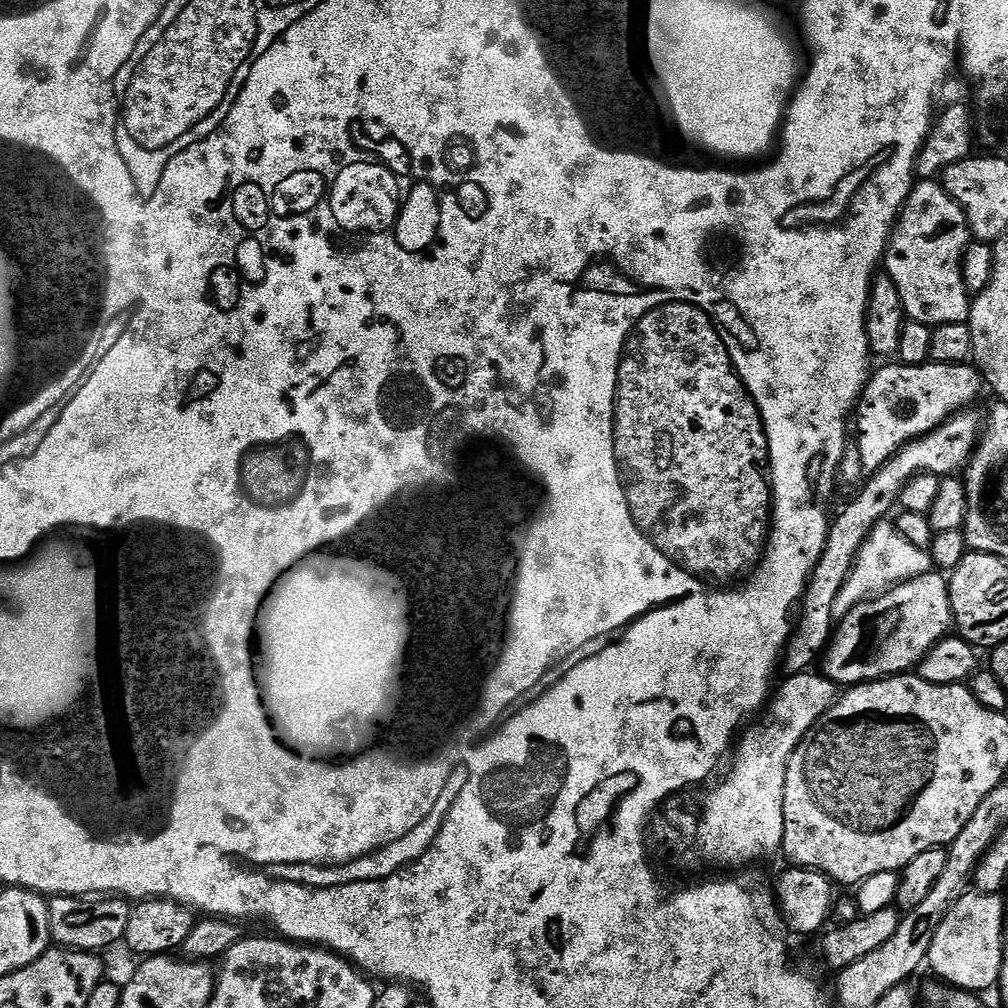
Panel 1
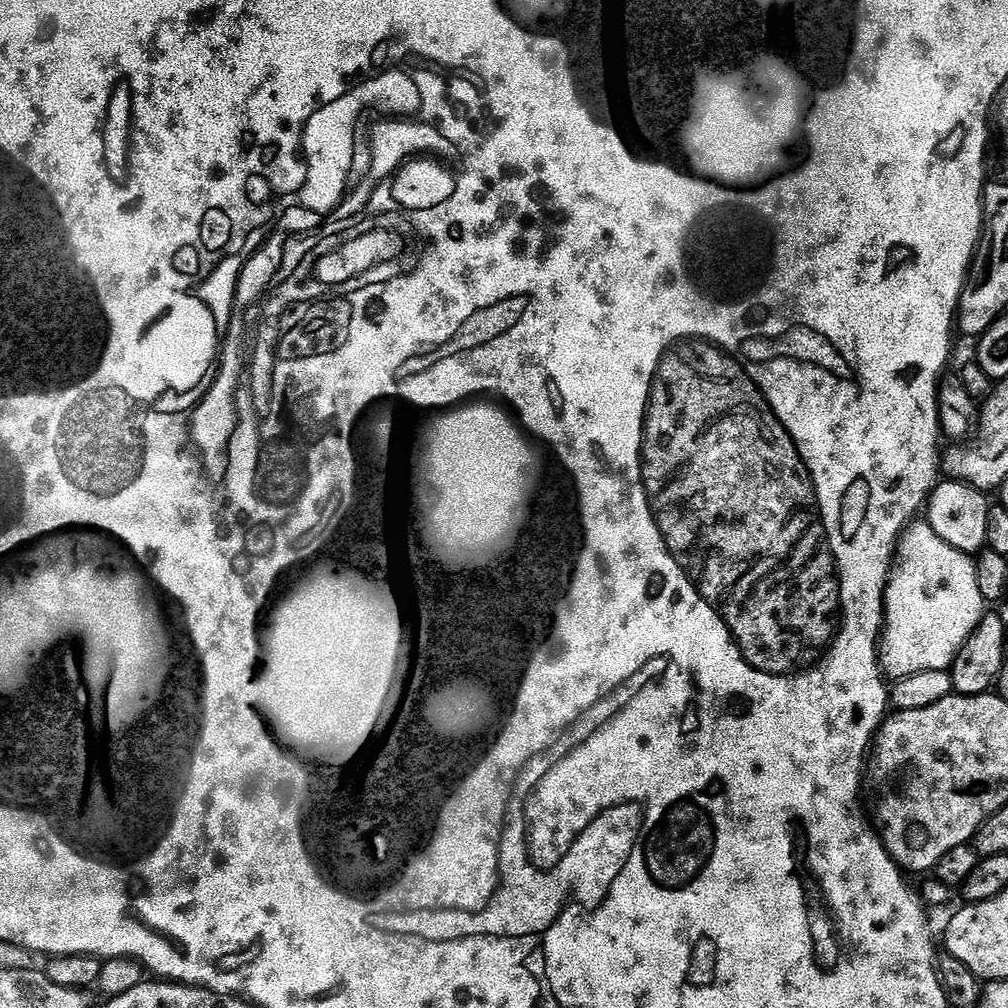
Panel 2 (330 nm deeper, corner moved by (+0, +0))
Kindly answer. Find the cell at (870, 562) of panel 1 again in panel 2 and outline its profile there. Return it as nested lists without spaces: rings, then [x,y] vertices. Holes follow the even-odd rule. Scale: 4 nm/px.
[[[913,519],[908,527],[900,533],[900,539],[892,561],[892,570],[888,574],[888,587],[884,589],[884,627],[882,629],[882,639],[878,645],[878,664],[883,675],[885,677],[892,676],[893,681],[898,681],[910,674],[922,674],[922,670],[949,671],[956,661],[957,654],[970,638],[970,634],[974,634],[974,630],[978,627],[984,615],[986,615],[986,601],[982,598],[982,590],[978,586],[976,560],[969,553],[950,546],[950,542],[942,542],[942,538],[938,538],[938,534],[934,534],[934,530],[929,526],[927,519]]]

